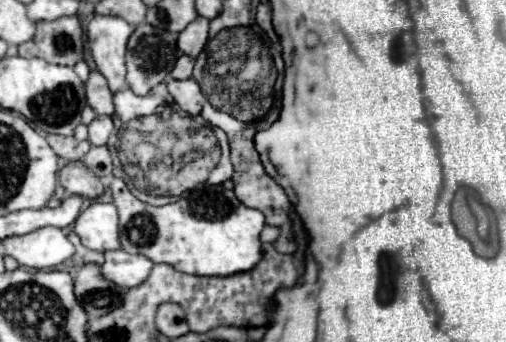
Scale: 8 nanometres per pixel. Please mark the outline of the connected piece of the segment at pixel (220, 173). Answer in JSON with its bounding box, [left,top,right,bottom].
[205,128,233,186]

